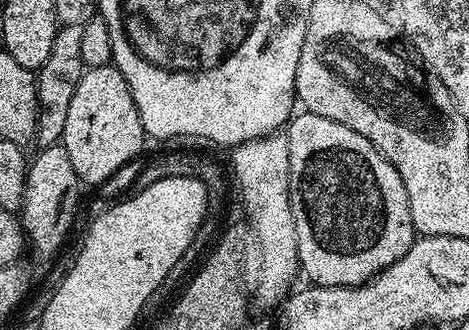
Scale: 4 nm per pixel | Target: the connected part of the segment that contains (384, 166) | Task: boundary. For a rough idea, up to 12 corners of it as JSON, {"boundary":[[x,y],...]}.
{"boundary":[[353,128],[285,133],[299,265],[359,286],[417,235],[397,167]]}

